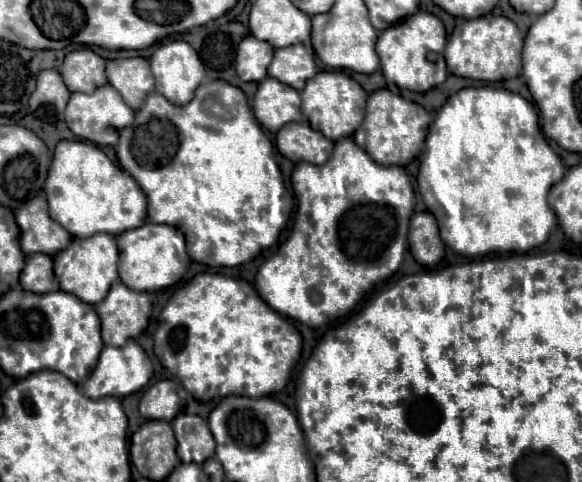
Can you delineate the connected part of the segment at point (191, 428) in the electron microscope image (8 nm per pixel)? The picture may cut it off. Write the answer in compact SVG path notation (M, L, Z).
M180 413L172 421L172 427L181 462L202 464L214 455L214 437L210 435L207 420L198 415Z

